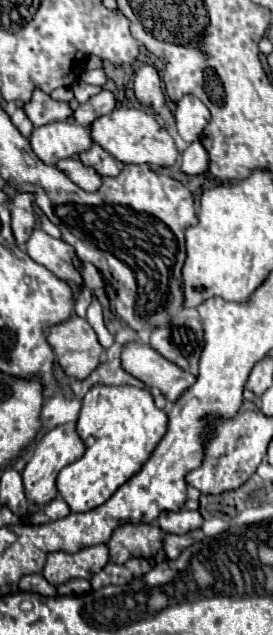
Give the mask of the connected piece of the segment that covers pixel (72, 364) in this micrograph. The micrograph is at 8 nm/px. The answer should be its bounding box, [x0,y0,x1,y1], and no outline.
[47,316,105,380]

